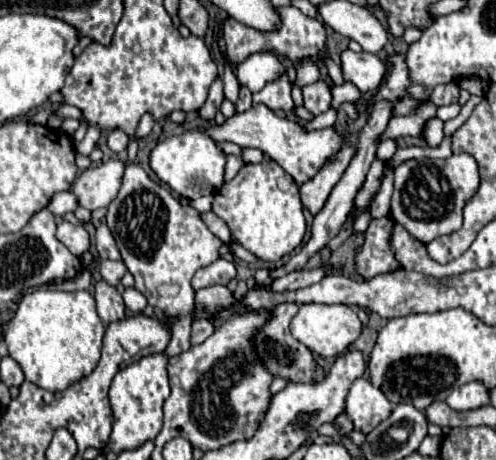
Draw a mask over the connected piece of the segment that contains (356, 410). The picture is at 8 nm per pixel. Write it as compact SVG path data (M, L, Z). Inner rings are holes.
M356 378L346 396L346 414L354 422L356 430L368 434L392 412L390 400L384 392L370 384L366 378Z

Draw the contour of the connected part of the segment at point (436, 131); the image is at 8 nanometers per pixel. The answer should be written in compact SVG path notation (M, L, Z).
M438 118L428 120L426 128L424 128L424 138L426 138L428 146L438 146L442 142L442 120L438 120Z

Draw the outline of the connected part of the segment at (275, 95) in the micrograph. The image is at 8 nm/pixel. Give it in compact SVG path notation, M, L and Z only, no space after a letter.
M282 72L282 76L278 76L278 80L272 80L260 92L254 92L254 102L262 102L270 110L286 110L288 112L294 108L290 92L292 92L292 82L288 80L288 74Z

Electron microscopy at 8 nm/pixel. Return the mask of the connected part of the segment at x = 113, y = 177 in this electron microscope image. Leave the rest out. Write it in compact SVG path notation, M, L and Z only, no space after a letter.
M116 158L86 168L72 186L72 192L78 196L80 206L88 210L106 208L114 200L114 196L118 196L124 168L126 164Z

